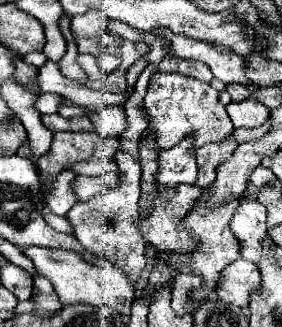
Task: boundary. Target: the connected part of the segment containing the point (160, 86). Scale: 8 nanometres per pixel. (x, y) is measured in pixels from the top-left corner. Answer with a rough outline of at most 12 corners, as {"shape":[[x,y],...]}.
{"shape":[[156,71],[144,109],[160,151],[234,131],[218,91]]}

